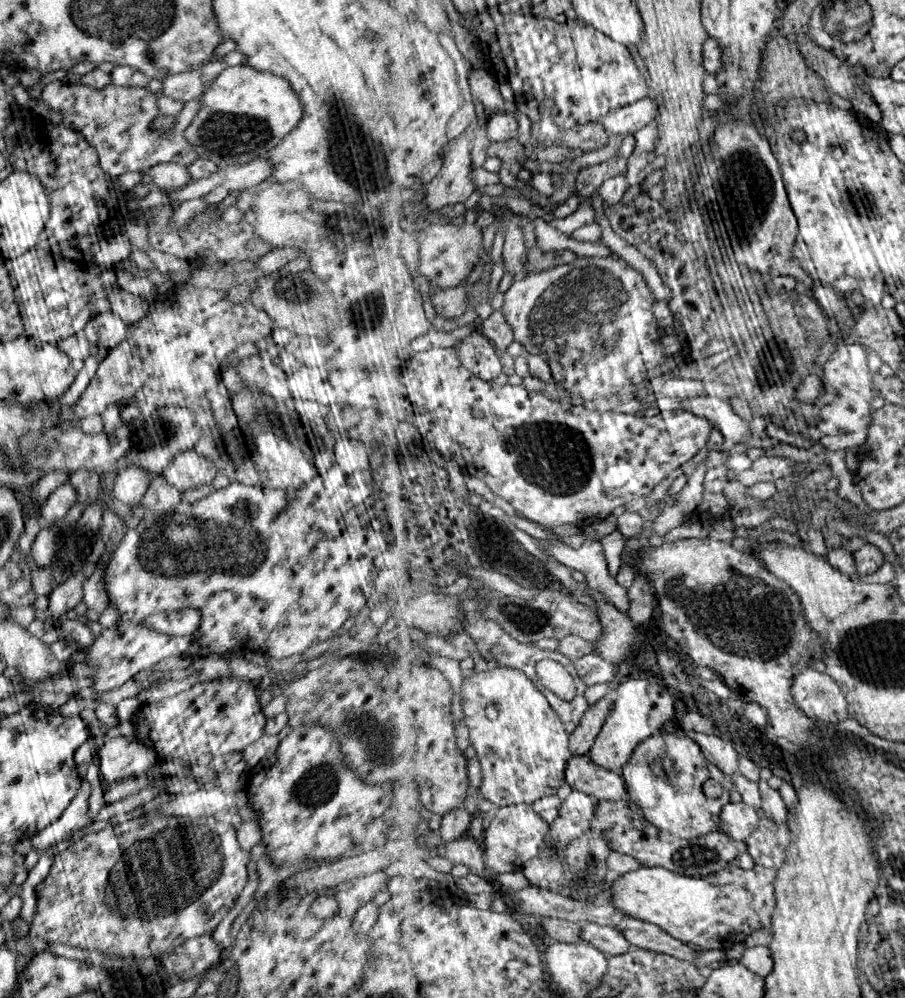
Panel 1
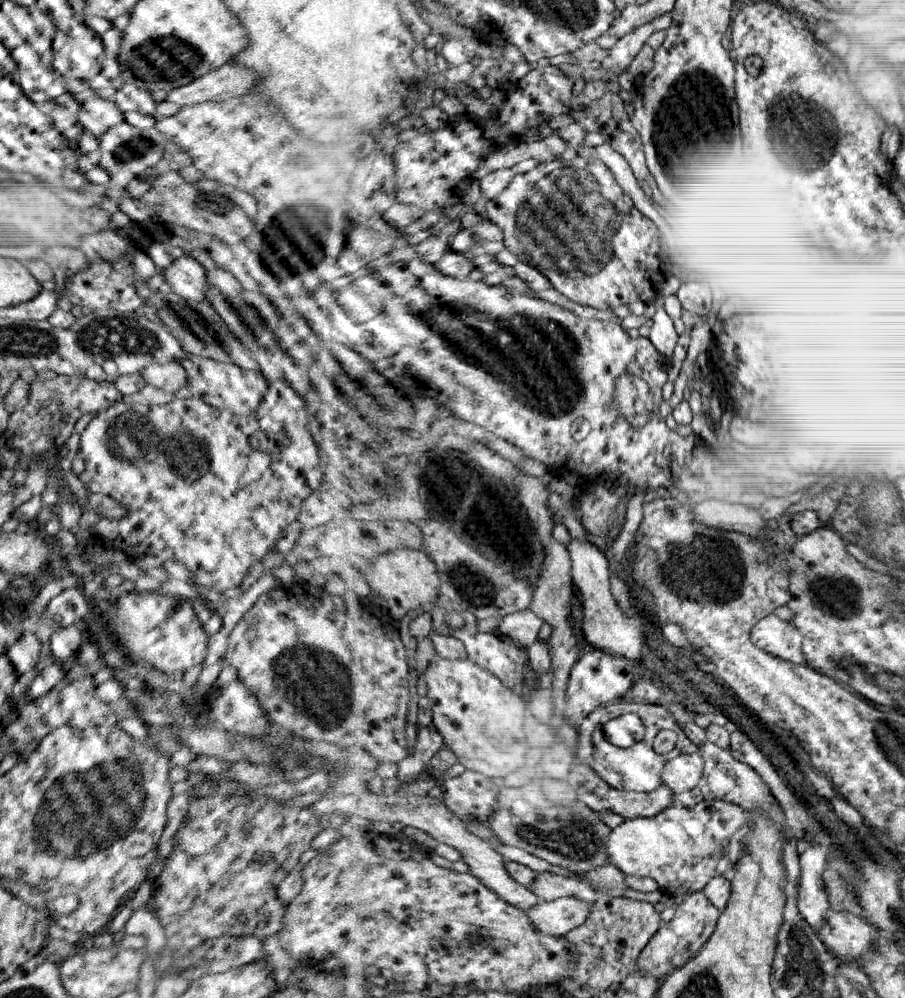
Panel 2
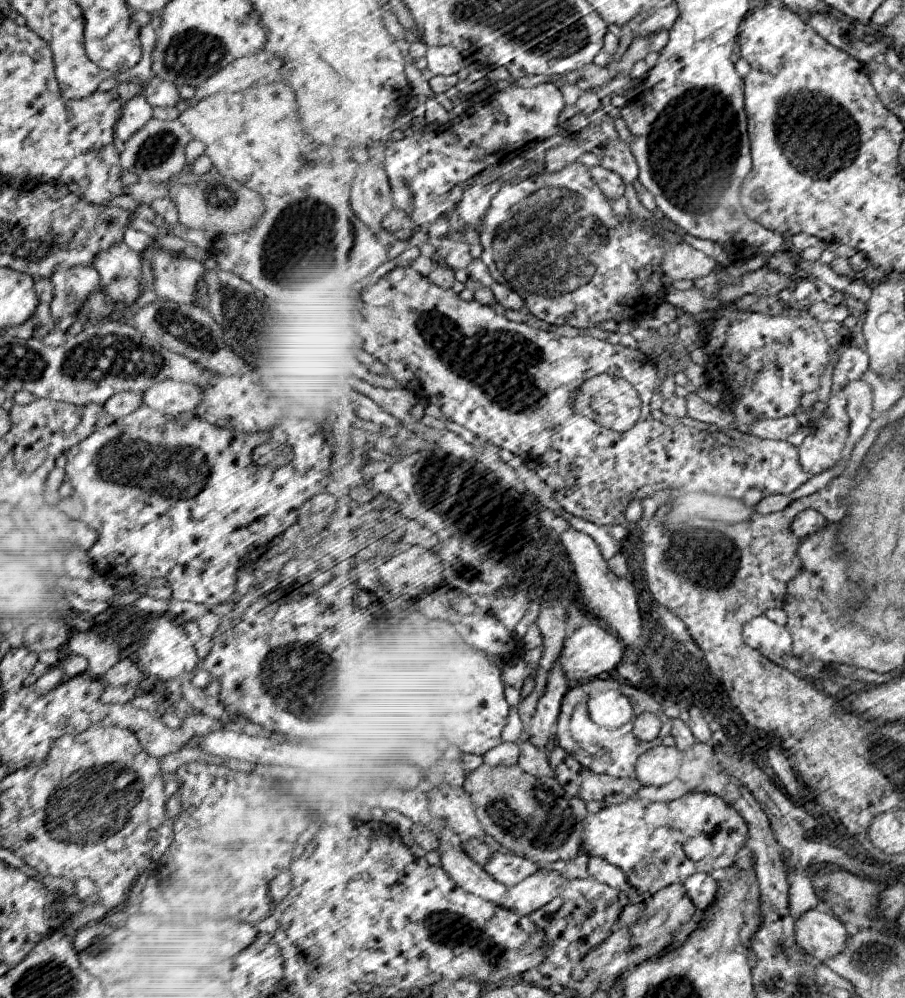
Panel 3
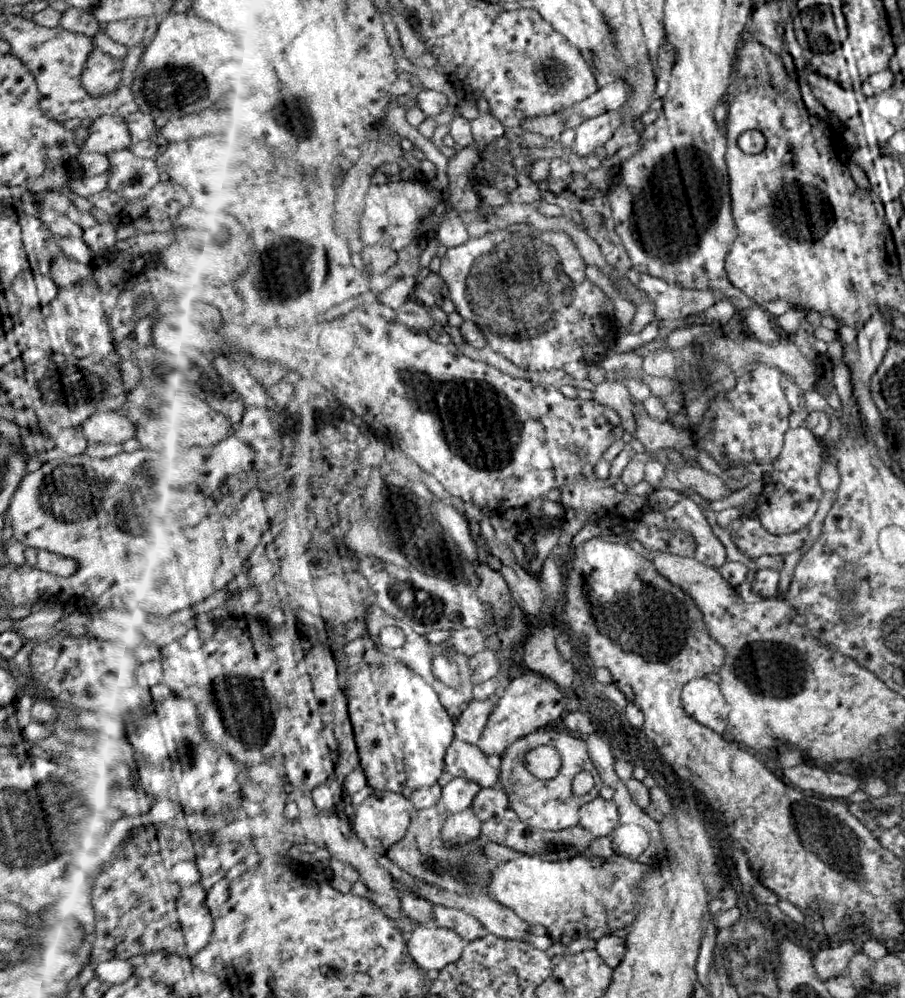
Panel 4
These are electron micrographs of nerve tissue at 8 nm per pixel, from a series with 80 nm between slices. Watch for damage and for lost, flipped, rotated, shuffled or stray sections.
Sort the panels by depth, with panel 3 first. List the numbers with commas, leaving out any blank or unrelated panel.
3, 2, 4, 1

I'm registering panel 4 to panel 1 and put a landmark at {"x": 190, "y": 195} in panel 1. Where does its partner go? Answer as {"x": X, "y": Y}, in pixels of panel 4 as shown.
{"x": 123, "y": 147}

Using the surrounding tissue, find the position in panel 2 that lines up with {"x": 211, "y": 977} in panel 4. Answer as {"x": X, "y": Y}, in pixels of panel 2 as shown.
{"x": 297, "y": 960}

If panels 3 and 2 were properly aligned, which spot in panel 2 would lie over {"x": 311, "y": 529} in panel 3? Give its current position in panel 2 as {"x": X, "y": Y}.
{"x": 310, "y": 525}

